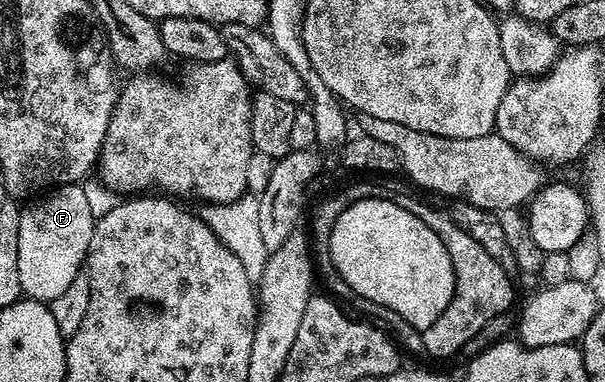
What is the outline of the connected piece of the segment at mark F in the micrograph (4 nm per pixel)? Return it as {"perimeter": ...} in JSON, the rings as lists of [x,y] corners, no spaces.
{"perimeter":[[[79,183],[62,184],[27,204],[19,211],[20,230],[17,231],[17,262],[23,293],[29,299],[49,304],[81,275],[96,217]]]}

